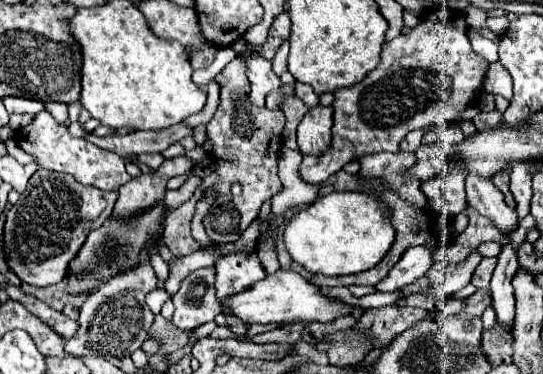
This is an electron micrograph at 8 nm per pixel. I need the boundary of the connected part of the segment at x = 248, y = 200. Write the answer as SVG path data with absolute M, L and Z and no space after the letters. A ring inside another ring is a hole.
M241 57L231 60L215 78L221 86L221 102L207 126L207 140L213 144L211 158L215 164L215 170L203 178L201 186L195 190L191 200L181 204L177 210L167 214L165 218L165 242L171 250L173 256L185 256L197 250L197 242L191 238L189 232L189 222L195 212L197 200L203 196L203 192L209 186L217 186L219 198L217 206L207 214L205 230L211 236L213 242L217 244L227 244L227 242L237 242L241 234L247 230L247 226L259 216L261 204L279 194L283 190L283 182L277 174L277 160L279 160L279 148L281 148L281 132L285 128L285 116L279 110L269 110L269 108L257 108L249 102L249 90L251 84L247 80L247 64ZM233 180L239 180L243 184L243 194L241 196L231 196L229 186Z

